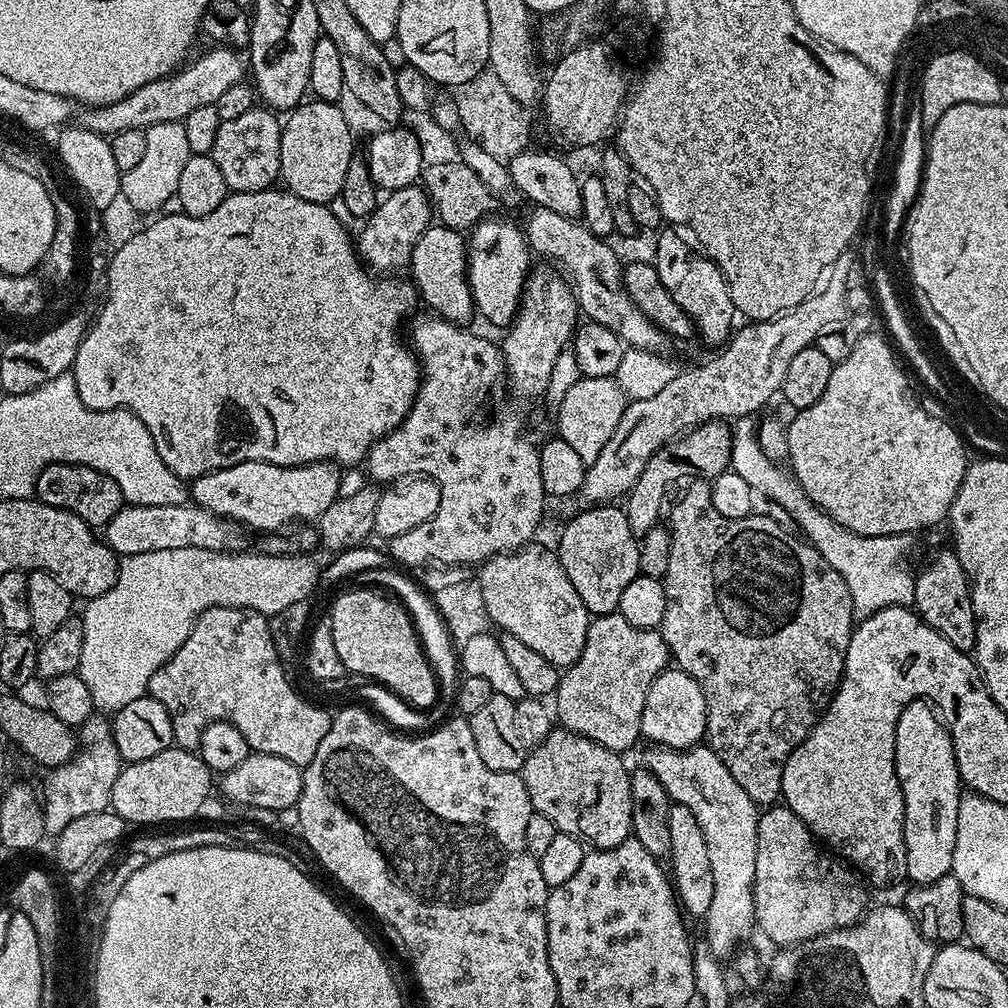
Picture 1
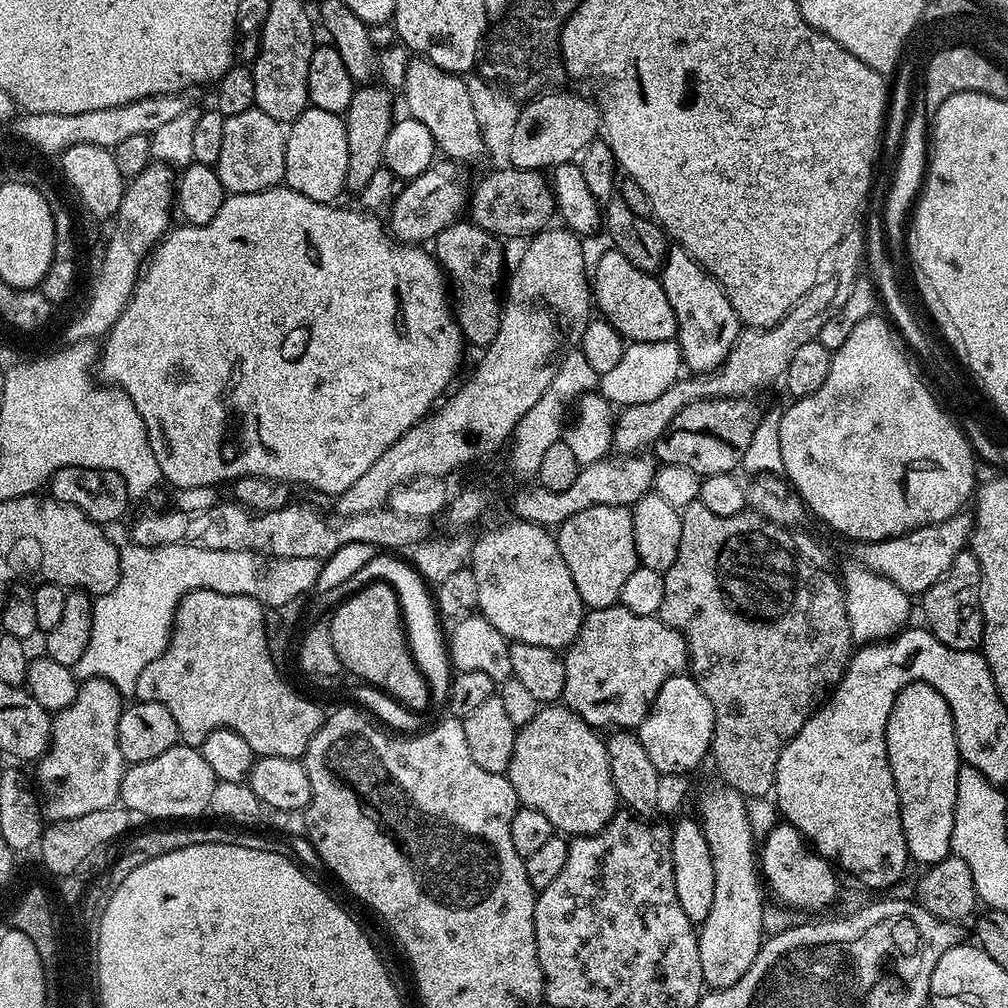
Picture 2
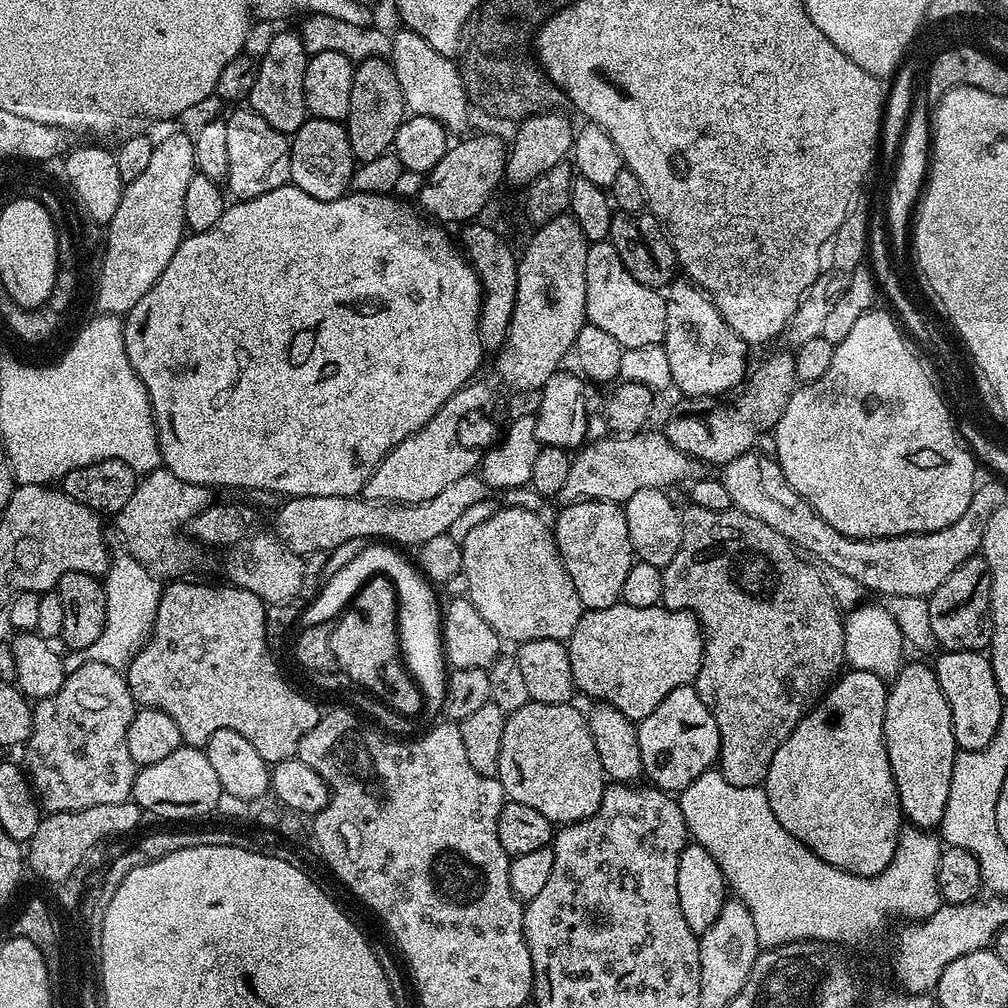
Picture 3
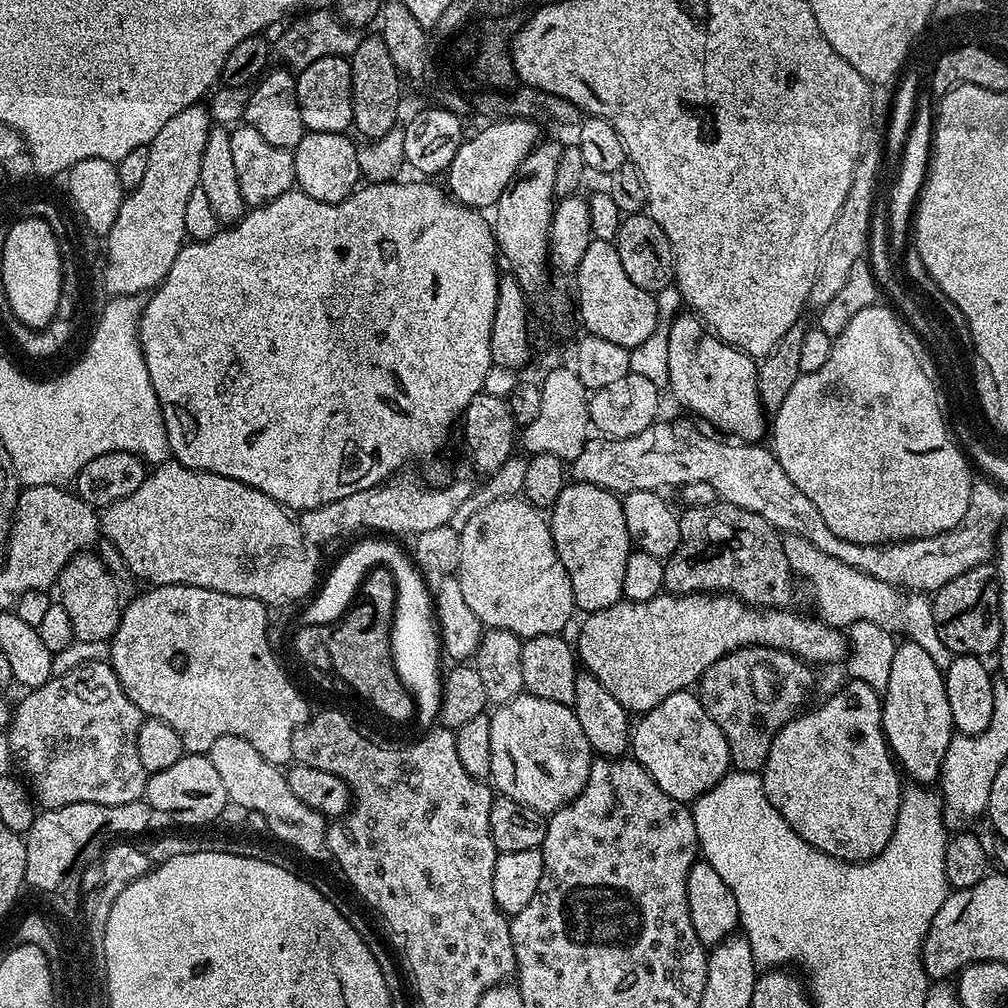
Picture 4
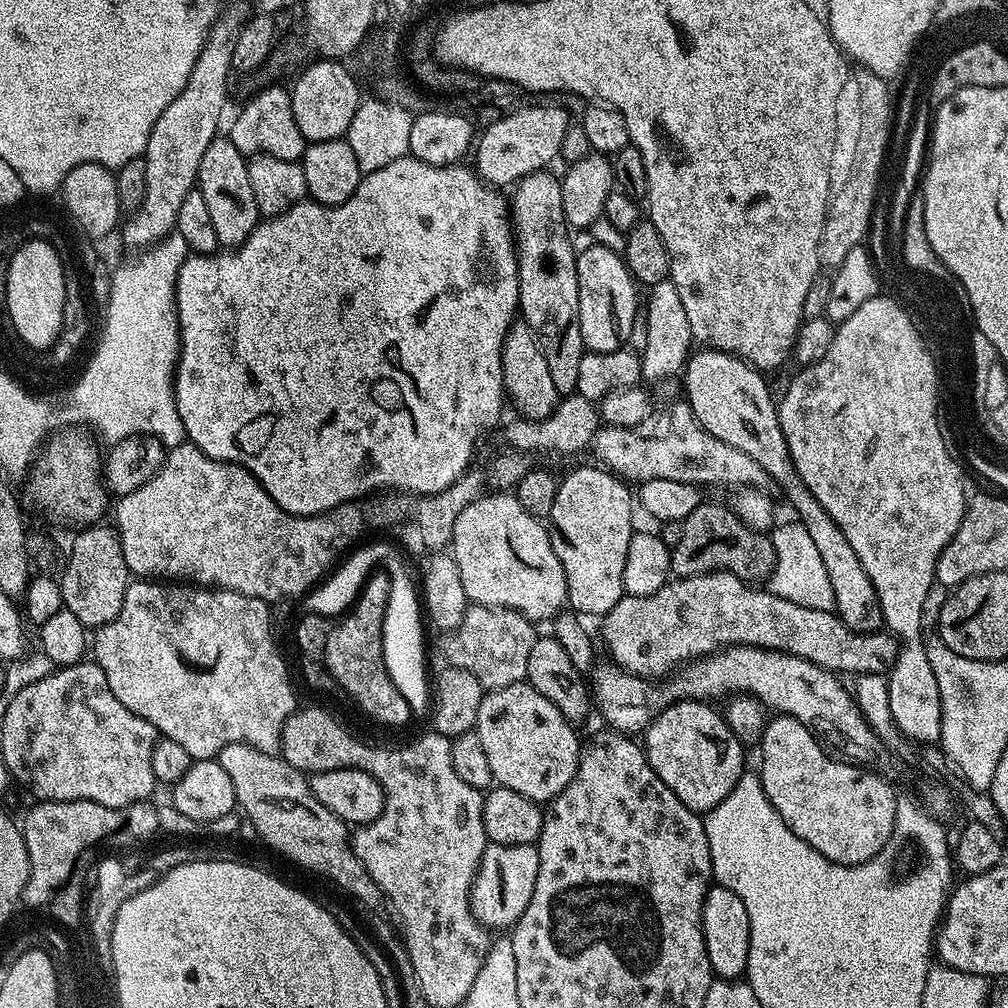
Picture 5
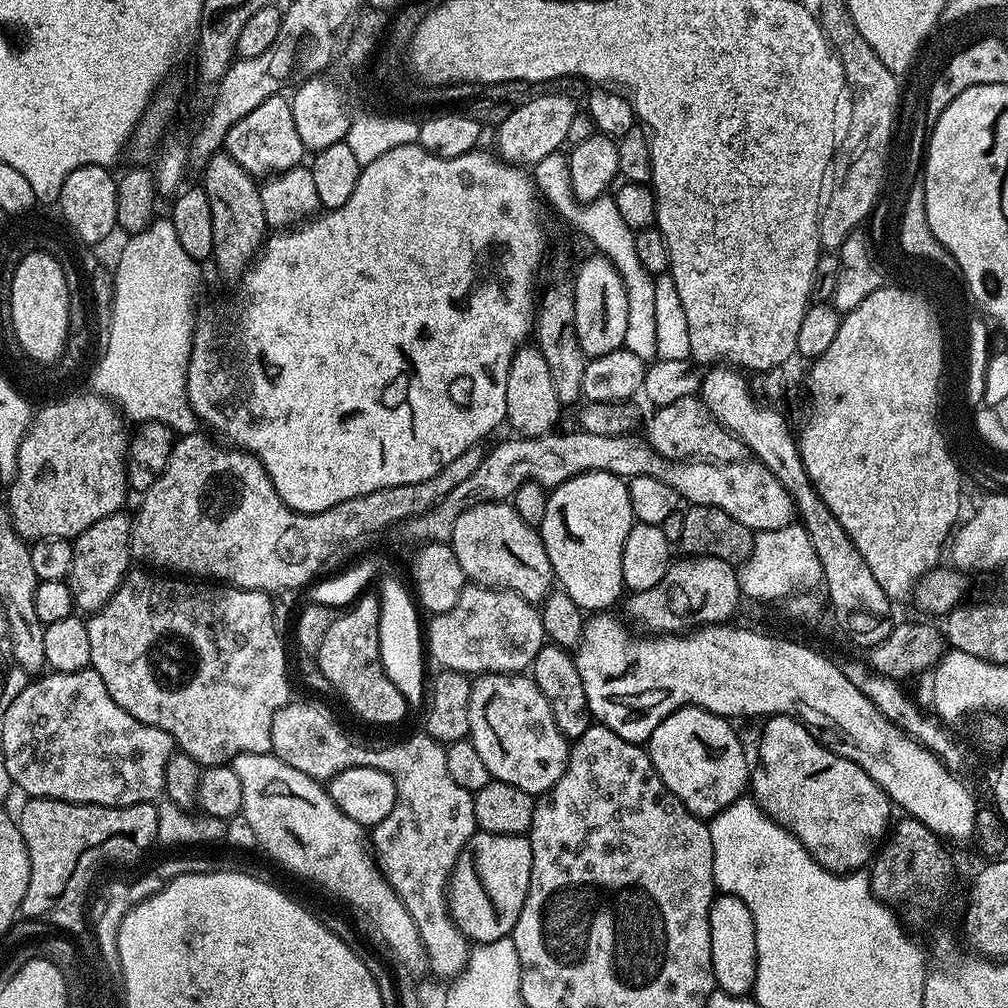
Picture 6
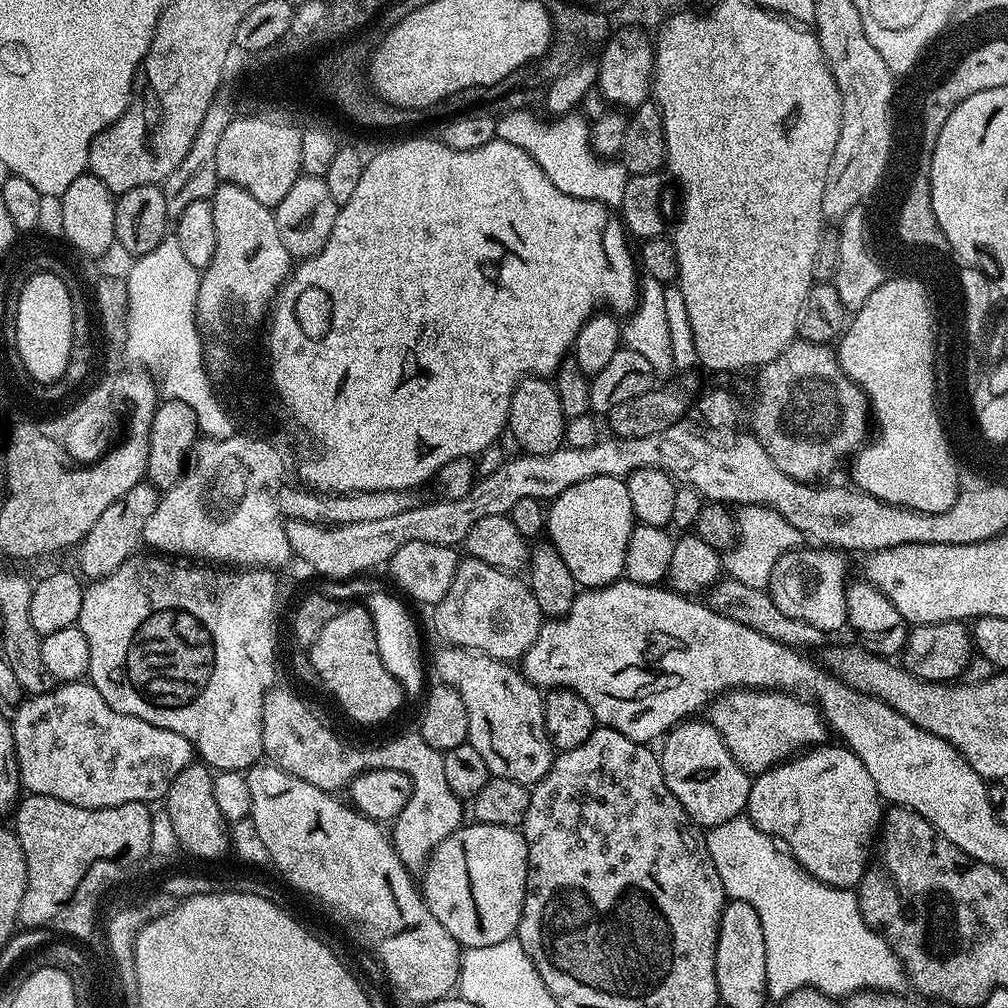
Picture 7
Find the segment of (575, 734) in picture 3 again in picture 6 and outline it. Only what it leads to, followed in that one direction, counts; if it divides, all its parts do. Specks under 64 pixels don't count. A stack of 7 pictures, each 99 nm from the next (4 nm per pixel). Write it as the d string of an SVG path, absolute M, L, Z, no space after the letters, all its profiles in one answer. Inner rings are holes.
M485 672L472 680L468 736L493 780L510 782L510 786L518 786L518 790L526 790L534 798L548 792L562 778L568 765L569 741L558 730L554 714L550 714L550 702L546 702L542 690L538 690L528 674Z

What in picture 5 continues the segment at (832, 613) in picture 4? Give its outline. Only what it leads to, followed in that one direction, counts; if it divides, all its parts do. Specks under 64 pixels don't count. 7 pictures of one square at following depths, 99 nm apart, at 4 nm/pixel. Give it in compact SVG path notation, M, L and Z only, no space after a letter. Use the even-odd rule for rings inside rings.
M799 522L773 527L770 539L774 546L776 560L772 564L772 574L768 577L767 587L775 594L794 602L798 606L806 606L814 610L833 611L836 607L834 586L830 586L830 577L826 574L826 566L815 548L806 526Z

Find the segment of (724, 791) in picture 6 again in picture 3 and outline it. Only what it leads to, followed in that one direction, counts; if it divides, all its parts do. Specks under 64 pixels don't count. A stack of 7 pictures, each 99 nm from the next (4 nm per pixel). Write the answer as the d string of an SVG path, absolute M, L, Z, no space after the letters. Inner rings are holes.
M695 687L675 688L647 718L639 721L636 729L638 734L638 750L642 750L642 766L647 777L661 792L679 794L693 784L704 772L709 771L720 759L720 735L718 726L710 714L710 710L696 693Z

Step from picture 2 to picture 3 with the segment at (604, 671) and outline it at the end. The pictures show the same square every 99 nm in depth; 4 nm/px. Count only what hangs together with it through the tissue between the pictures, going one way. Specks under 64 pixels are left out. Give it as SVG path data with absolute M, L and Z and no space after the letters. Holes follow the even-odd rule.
M626 603L609 608L593 608L580 617L574 634L566 643L570 654L572 683L593 701L622 710L634 722L644 720L675 688L689 687L695 681L704 657L704 633L700 621L690 612L674 612L663 606L643 608Z

